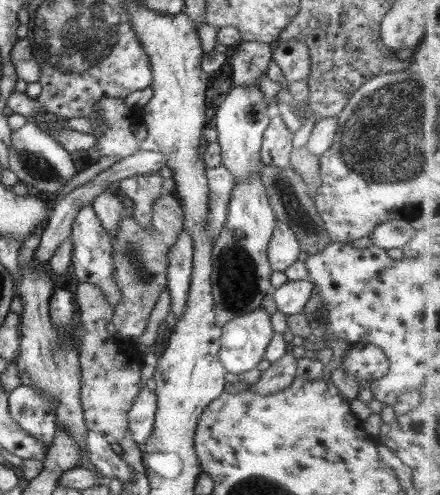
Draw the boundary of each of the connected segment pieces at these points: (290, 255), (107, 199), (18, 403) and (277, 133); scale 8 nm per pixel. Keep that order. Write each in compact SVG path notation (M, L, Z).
M277 221L267 246L268 263L270 263L272 270L286 272L286 269L298 261L300 252L300 243L296 240L292 229L287 224Z
M105 190L94 199L91 205L101 220L100 224L105 227L111 238L116 236L119 231L119 222L128 215L120 195Z
M20 385L9 394L11 417L32 437L52 446L57 426L50 397L37 388Z
M273 113L263 134L260 161L278 168L290 167L293 132L278 113Z

